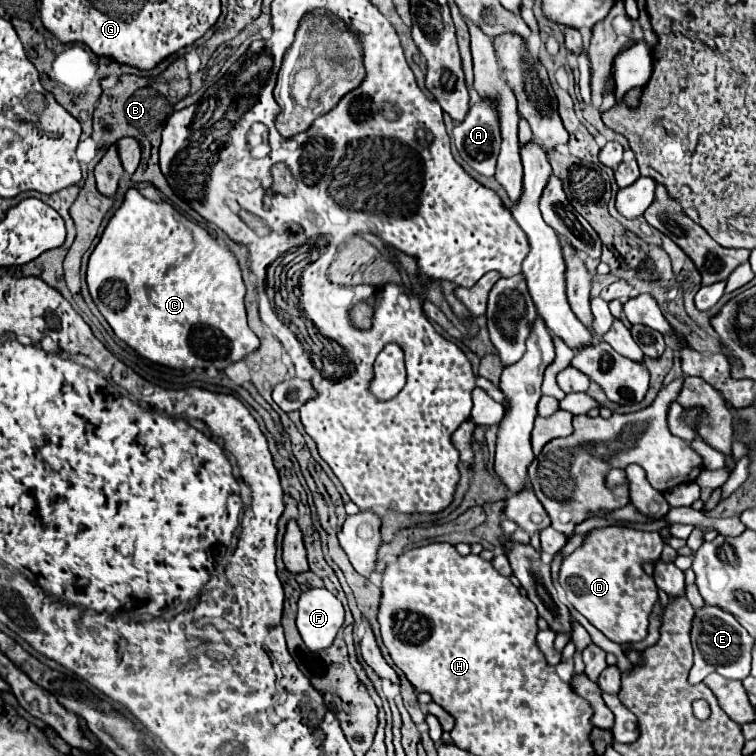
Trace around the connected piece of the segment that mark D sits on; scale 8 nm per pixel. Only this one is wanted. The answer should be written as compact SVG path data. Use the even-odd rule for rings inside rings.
M609 525L591 529L583 545L563 559L559 569L559 585L565 589L567 601L615 643L643 641L649 627L649 615L657 603L657 585L643 571L645 563L659 559L663 539L657 531L639 531L625 525Z

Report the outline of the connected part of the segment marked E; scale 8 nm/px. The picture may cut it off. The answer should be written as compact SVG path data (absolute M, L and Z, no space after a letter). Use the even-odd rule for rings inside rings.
M709 605L699 609L693 619L691 643L693 643L693 651L695 651L695 663L689 673L691 685L701 683L713 671L727 679L739 679L739 681L743 681L749 675L751 651L753 651L755 639L747 633L745 627L741 627L741 623L737 623L737 619L731 613L727 613L719 607L709 607Z

